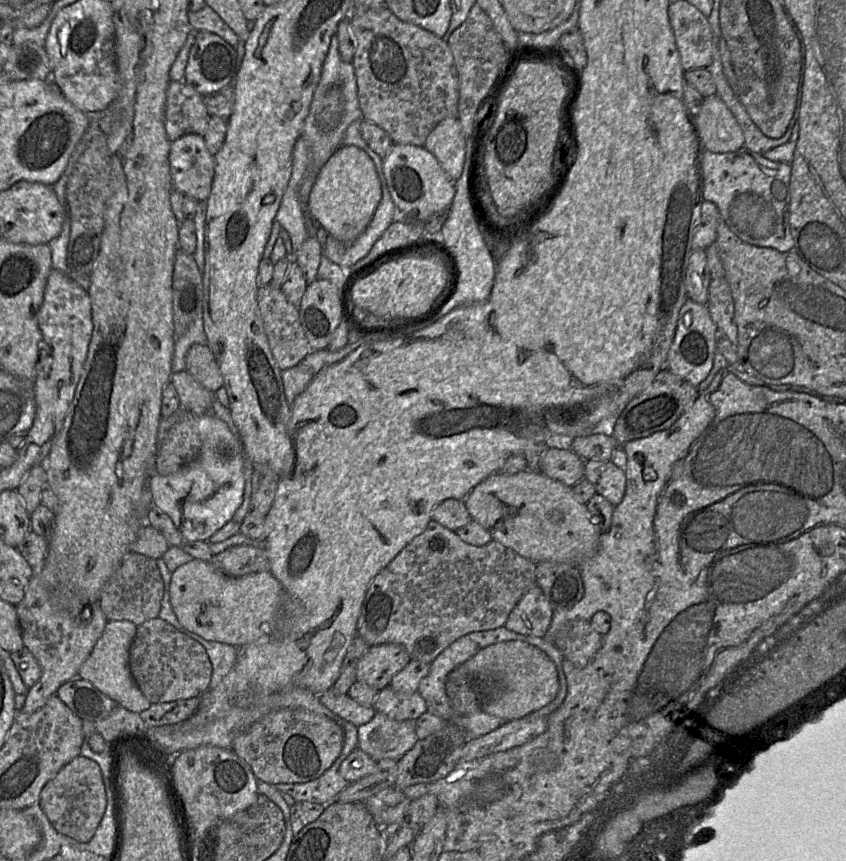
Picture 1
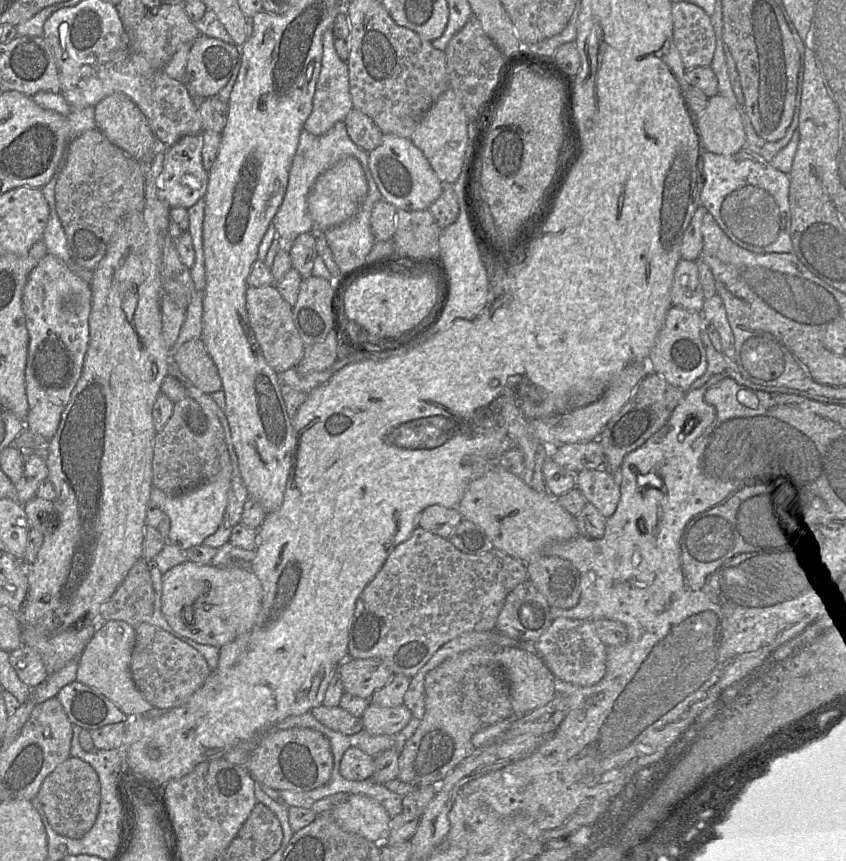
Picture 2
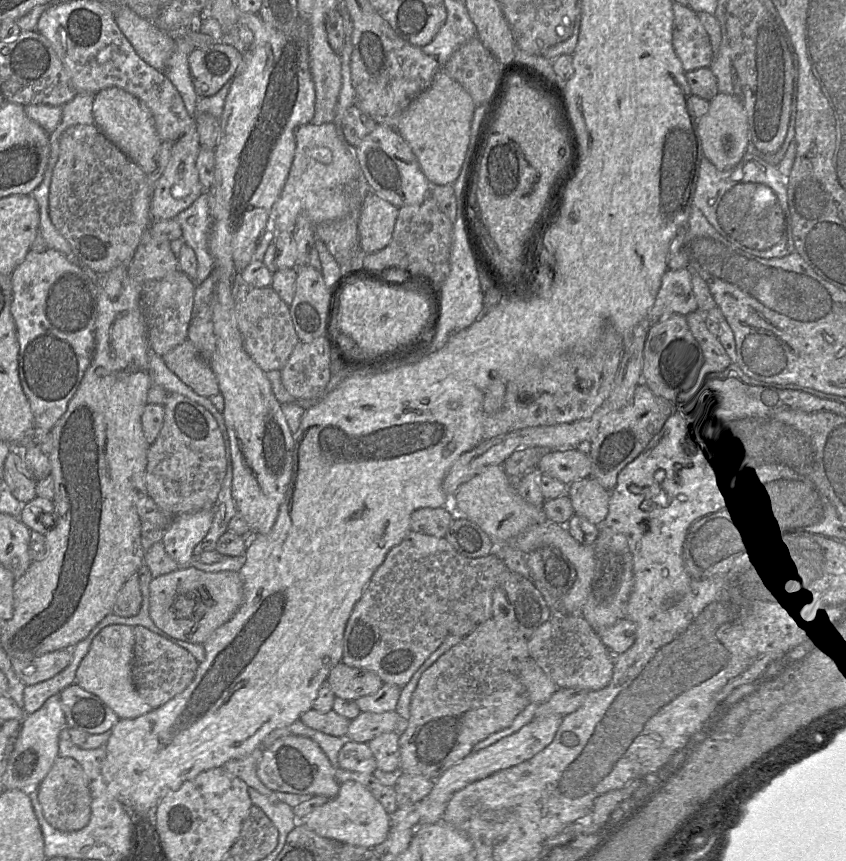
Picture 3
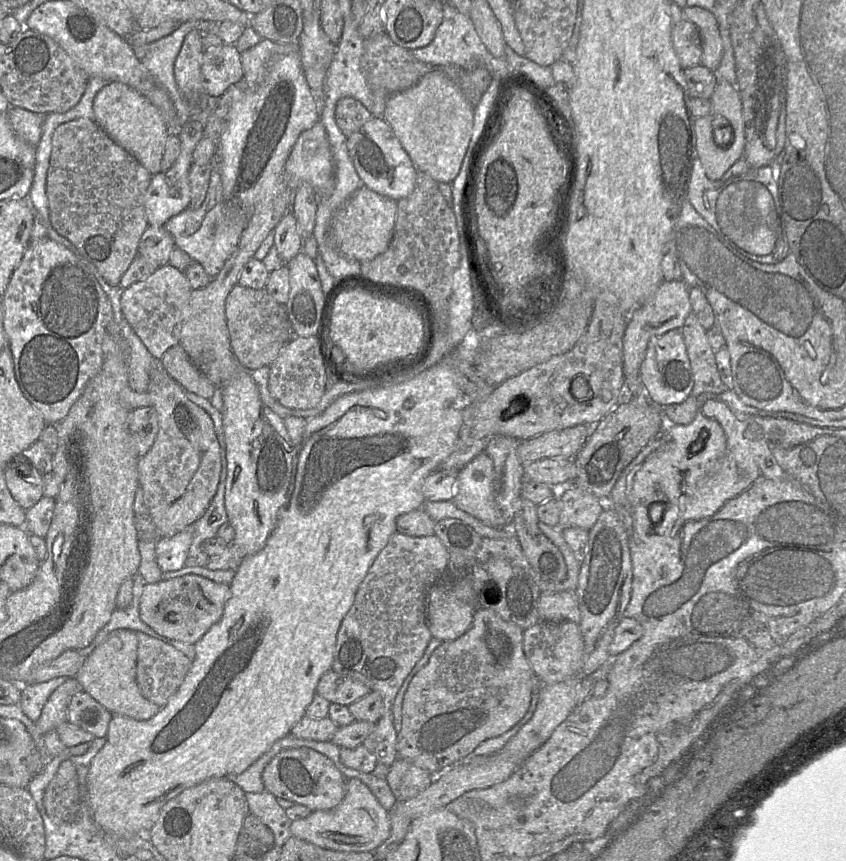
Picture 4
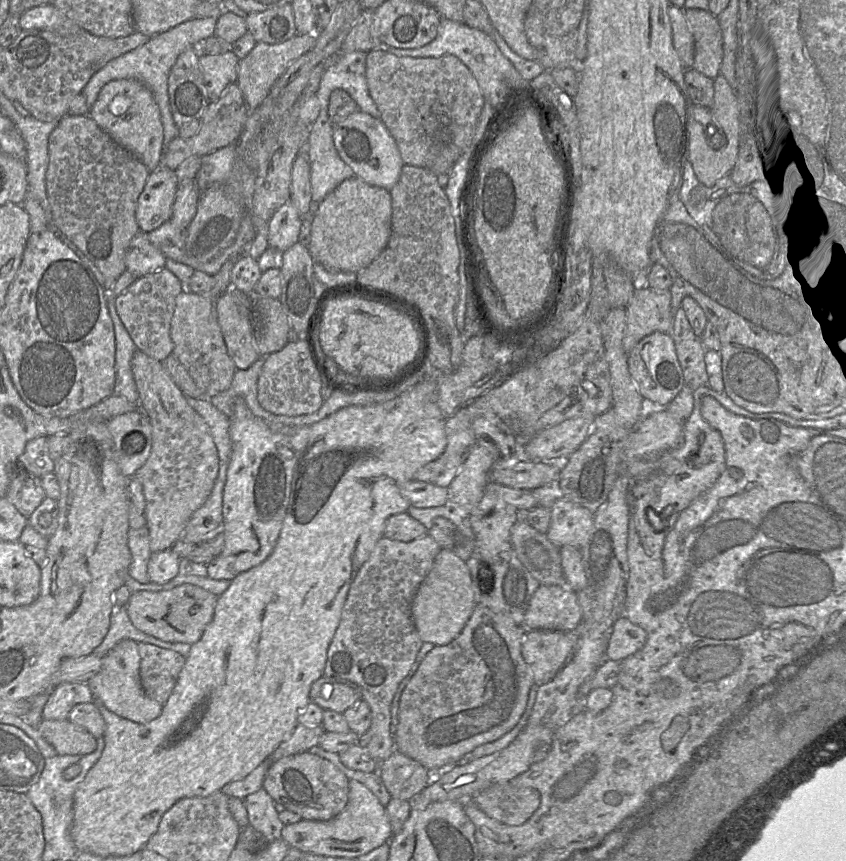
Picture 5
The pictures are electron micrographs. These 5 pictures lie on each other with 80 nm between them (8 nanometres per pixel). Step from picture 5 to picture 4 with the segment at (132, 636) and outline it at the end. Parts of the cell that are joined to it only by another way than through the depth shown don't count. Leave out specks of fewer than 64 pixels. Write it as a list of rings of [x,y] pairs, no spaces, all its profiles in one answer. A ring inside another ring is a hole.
[[[136,573],[133,577],[133,598],[130,605],[125,609],[115,609],[111,614],[108,623],[96,634],[92,644],[96,647],[114,630],[128,629],[134,632],[142,632],[152,638],[161,640],[164,636],[146,625],[139,616],[139,602],[143,587],[146,584],[141,575]]]

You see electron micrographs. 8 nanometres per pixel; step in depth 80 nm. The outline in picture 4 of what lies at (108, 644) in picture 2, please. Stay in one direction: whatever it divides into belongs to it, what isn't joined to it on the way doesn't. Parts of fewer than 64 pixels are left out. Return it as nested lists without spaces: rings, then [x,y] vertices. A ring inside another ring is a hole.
[[[128,629],[112,631],[84,660],[76,680],[82,690],[109,710],[138,721],[149,720],[162,707],[147,700],[136,683],[137,639],[136,633]]]

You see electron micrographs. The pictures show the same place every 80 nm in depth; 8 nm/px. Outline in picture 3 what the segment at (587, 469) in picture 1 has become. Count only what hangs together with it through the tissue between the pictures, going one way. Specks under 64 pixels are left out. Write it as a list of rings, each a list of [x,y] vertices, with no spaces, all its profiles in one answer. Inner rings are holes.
[[[589,477],[578,479],[567,486],[574,515],[586,518],[593,524],[602,525],[608,514],[610,491]]]

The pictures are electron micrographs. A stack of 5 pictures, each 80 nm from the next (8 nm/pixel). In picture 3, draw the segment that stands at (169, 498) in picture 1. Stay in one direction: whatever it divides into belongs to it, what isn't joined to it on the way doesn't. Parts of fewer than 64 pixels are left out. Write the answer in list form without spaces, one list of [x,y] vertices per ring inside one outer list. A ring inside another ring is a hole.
[[[212,509],[172,518],[161,540],[166,553],[178,564],[189,562],[193,557],[195,546],[207,535],[212,520]]]

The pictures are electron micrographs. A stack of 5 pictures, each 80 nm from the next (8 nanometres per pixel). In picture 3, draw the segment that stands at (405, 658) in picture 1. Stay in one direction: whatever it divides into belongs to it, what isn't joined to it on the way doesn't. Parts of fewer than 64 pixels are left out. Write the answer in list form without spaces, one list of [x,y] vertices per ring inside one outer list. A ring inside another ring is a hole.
[[[342,662],[331,669],[326,682],[335,697],[345,700],[357,700],[372,694],[384,684],[375,673],[349,667]]]

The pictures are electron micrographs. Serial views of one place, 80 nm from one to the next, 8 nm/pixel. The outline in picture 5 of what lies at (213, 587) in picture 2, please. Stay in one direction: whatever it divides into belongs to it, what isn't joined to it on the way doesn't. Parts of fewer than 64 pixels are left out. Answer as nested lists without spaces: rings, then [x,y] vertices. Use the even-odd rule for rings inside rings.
[[[191,584],[170,590],[133,592],[124,605],[131,623],[138,630],[168,642],[197,642],[211,622],[218,596]]]

